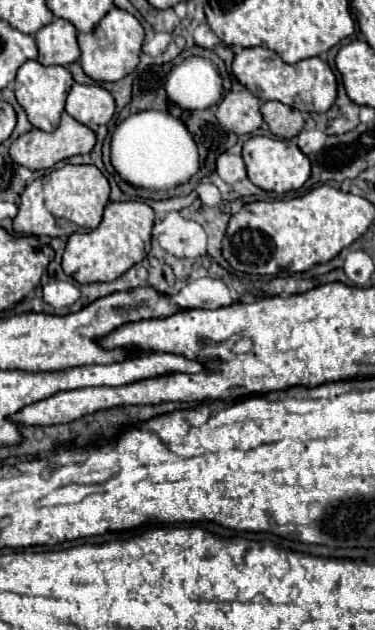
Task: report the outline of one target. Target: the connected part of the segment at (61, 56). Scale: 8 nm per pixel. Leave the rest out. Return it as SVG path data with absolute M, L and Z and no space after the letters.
M53 19L35 35L41 65L71 65L79 61L77 29L65 19Z

